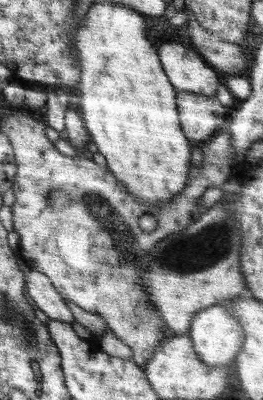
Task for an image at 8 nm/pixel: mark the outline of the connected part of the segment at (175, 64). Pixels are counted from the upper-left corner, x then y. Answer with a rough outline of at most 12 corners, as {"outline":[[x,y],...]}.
{"outline":[[173,38],[157,52],[177,91],[216,98],[216,70]]}

